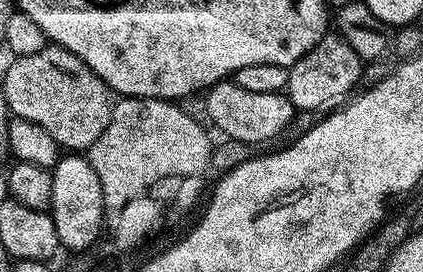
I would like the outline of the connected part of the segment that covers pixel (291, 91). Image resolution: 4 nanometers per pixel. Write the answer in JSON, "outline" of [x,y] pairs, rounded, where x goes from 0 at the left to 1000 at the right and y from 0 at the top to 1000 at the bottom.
{"outline":[[[771,129],[683,250],[676,353],[700,408],[783,404],[835,338],[830,327],[851,298],[851,250],[856,228],[827,158],[818,158],[799,129]]]}

